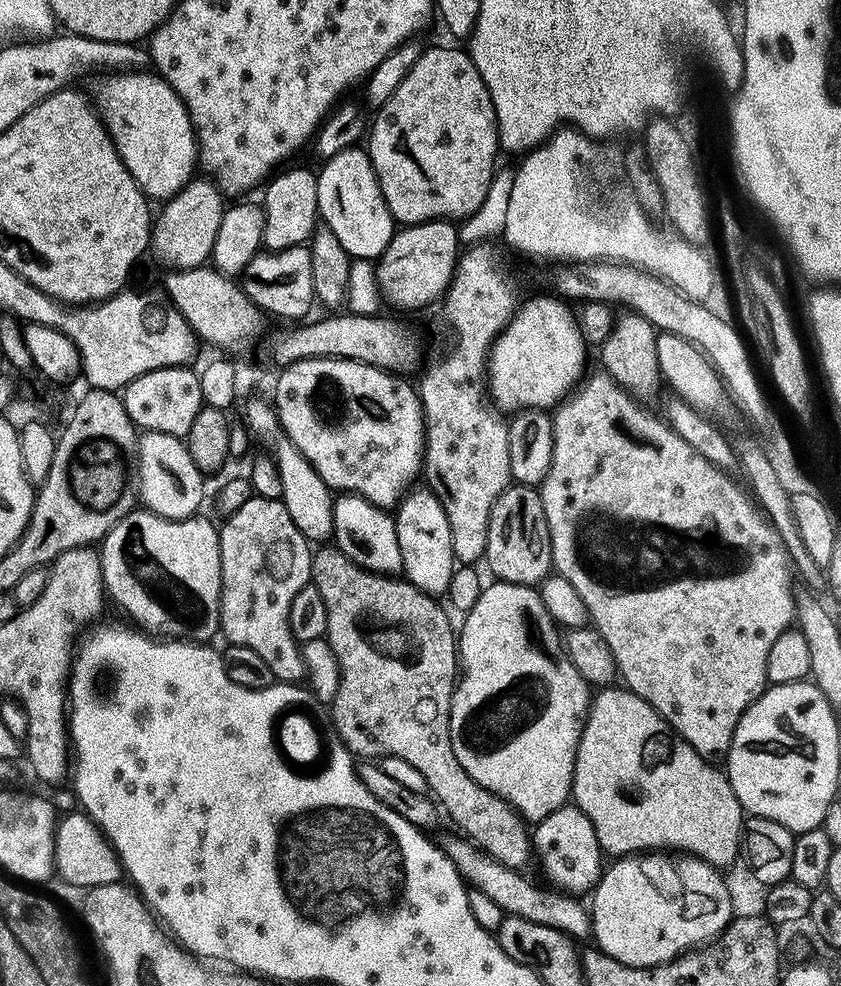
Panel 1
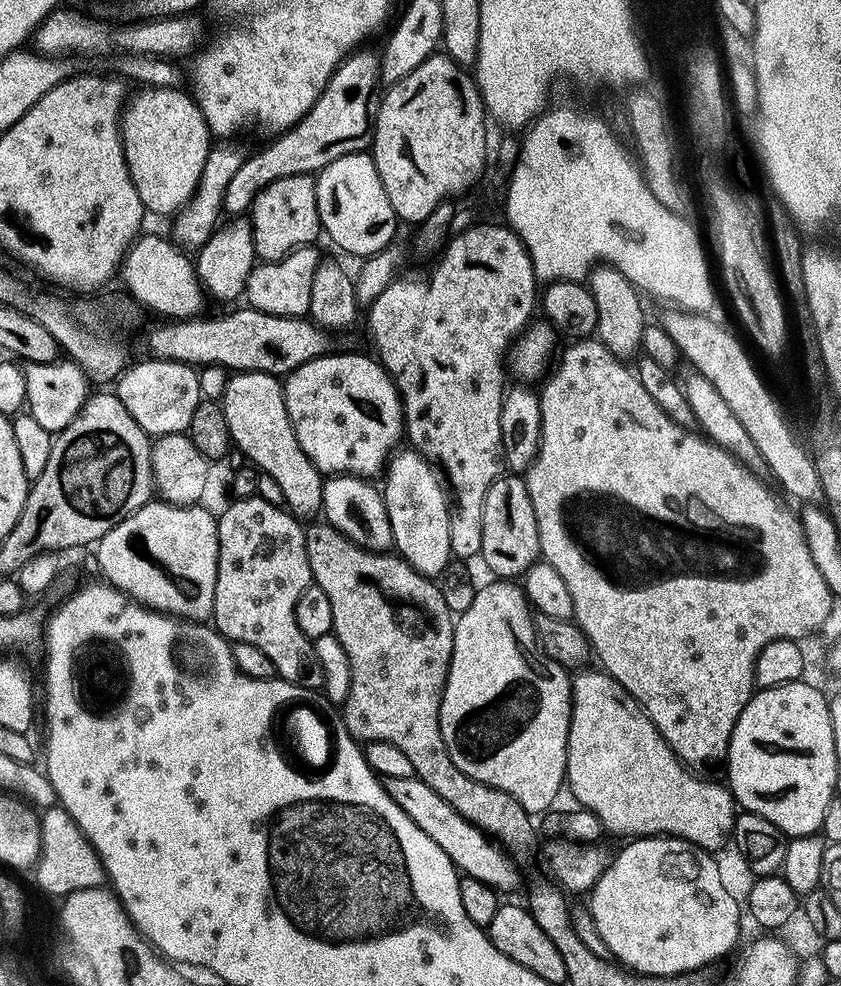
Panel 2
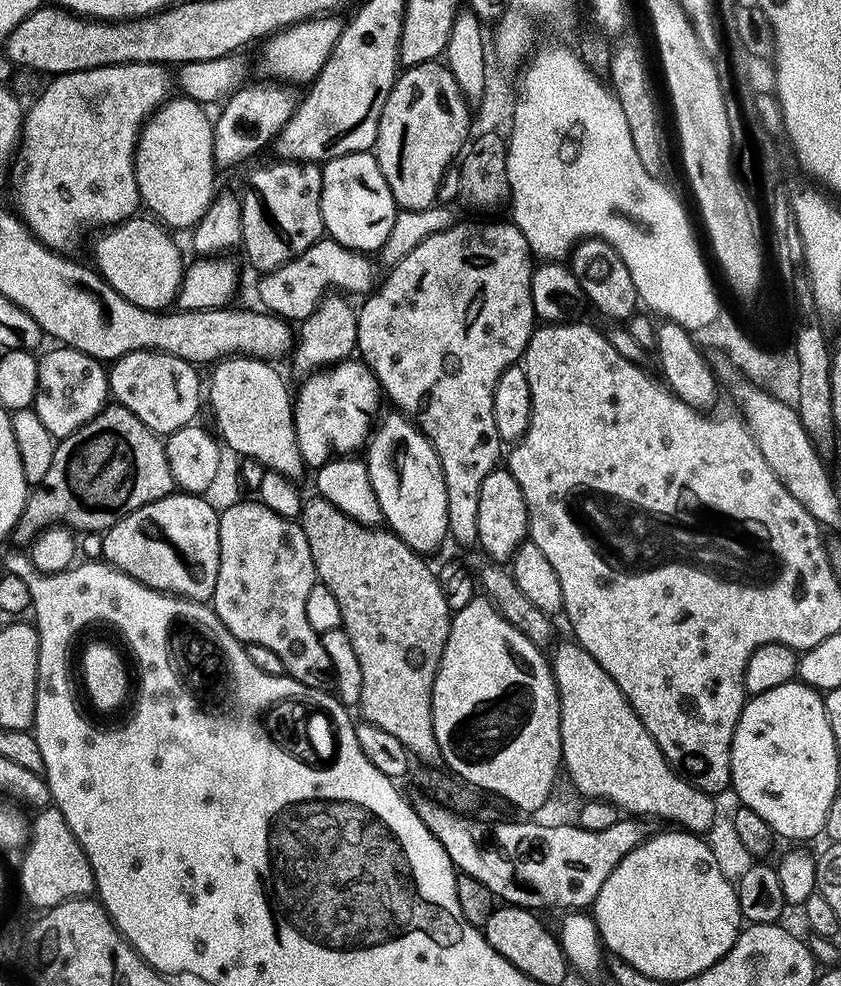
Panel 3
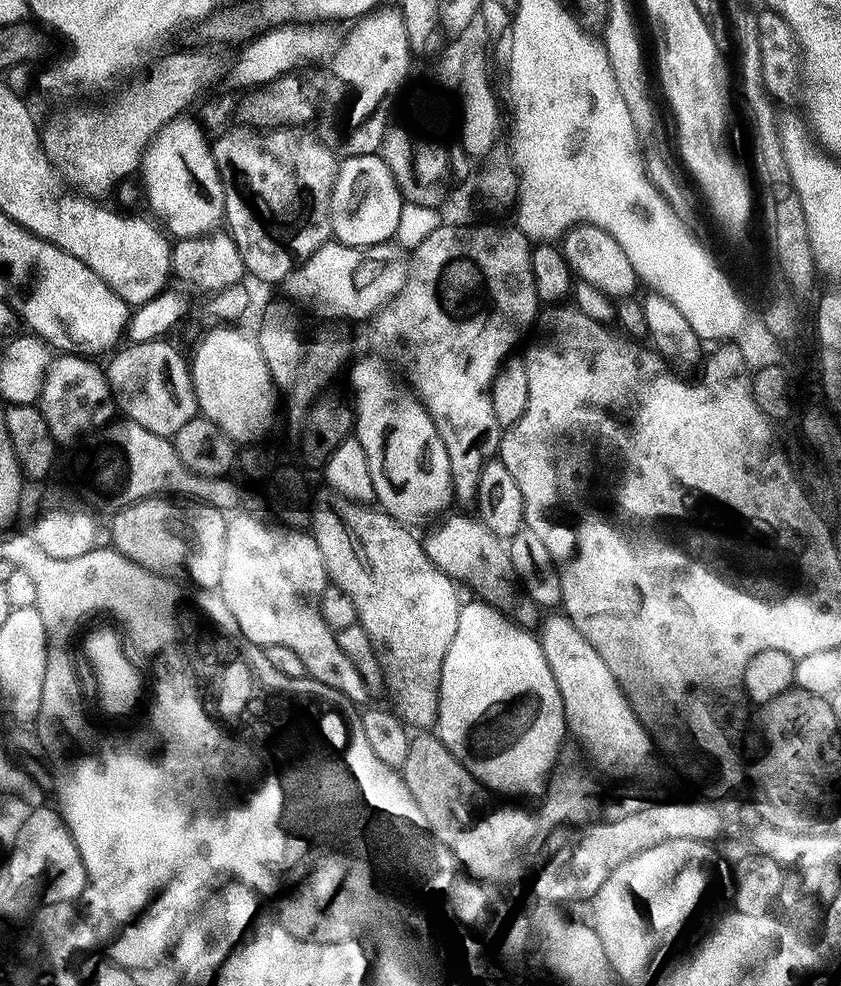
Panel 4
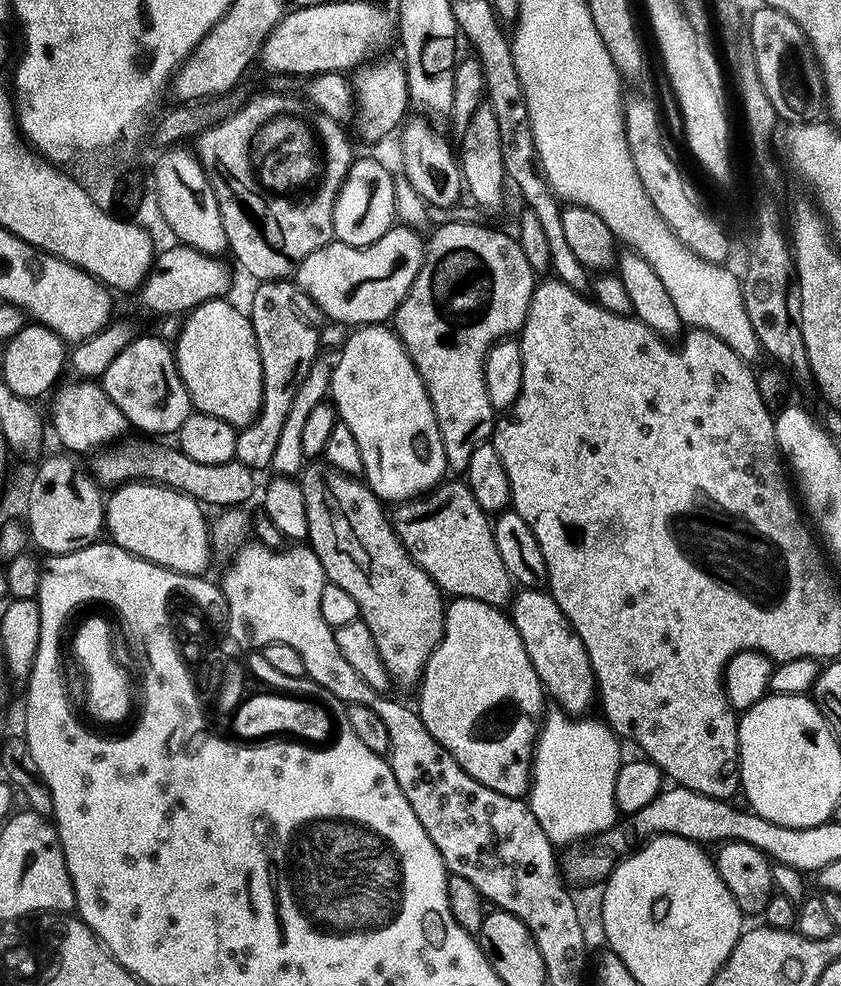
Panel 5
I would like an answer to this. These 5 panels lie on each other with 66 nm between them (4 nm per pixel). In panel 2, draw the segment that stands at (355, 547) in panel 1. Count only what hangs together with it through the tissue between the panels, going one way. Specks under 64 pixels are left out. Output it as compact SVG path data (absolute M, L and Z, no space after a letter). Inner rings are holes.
M328 476L322 490L322 514L325 521L360 548L385 552L393 545L390 520L383 491L363 476Z

